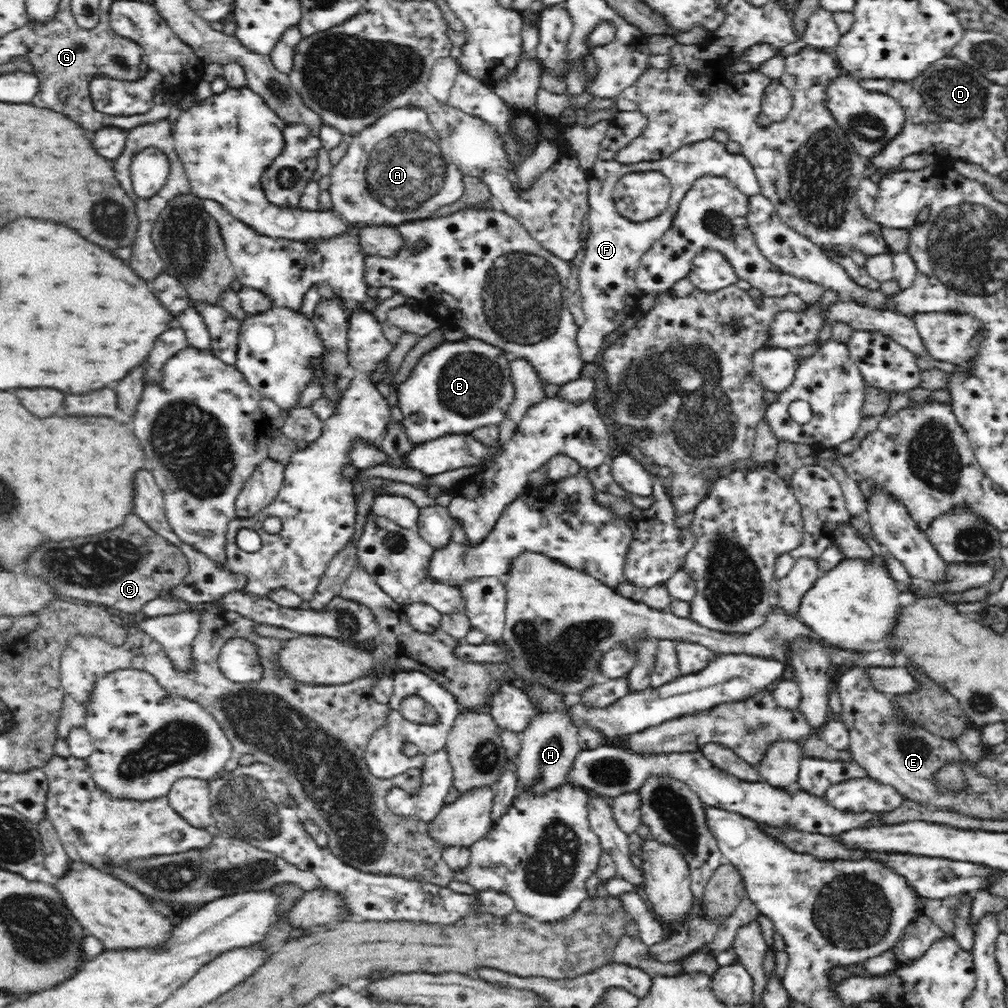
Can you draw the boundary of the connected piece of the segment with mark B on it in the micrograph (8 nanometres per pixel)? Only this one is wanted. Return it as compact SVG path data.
M464 337L458 341L444 341L440 346L419 358L408 379L398 386L398 408L403 414L408 439L414 444L425 443L446 435L469 434L476 428L498 426L506 420L509 404L514 400L515 389L509 361L504 351L487 342Z

